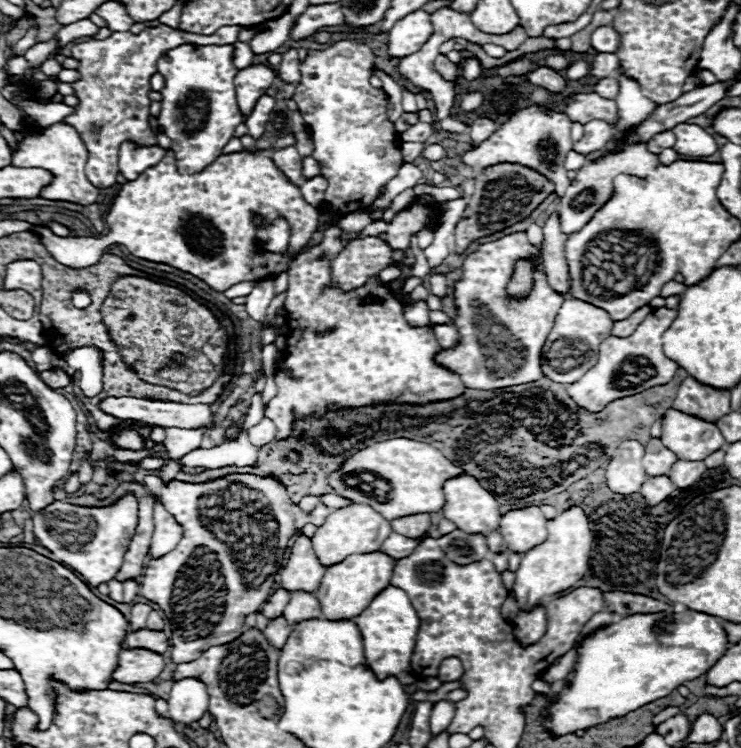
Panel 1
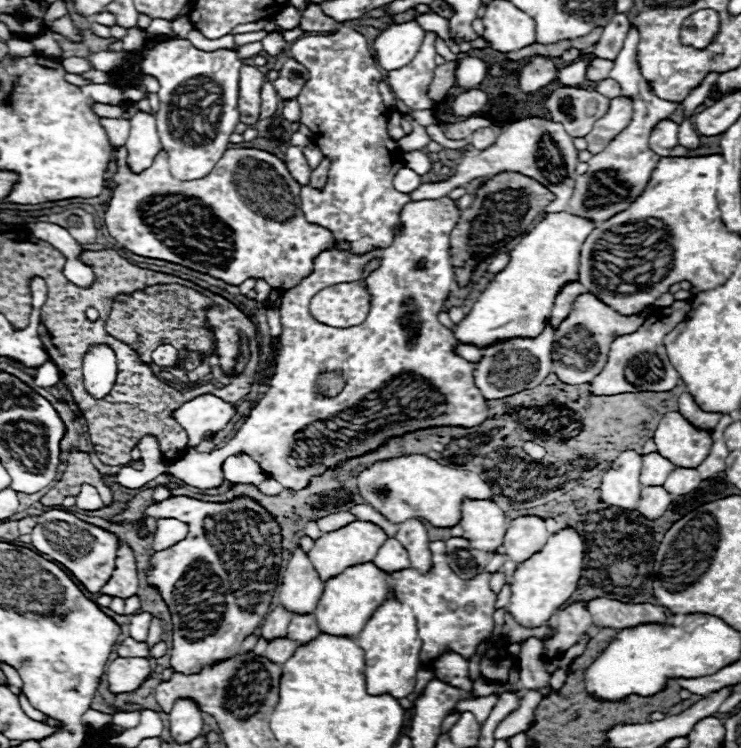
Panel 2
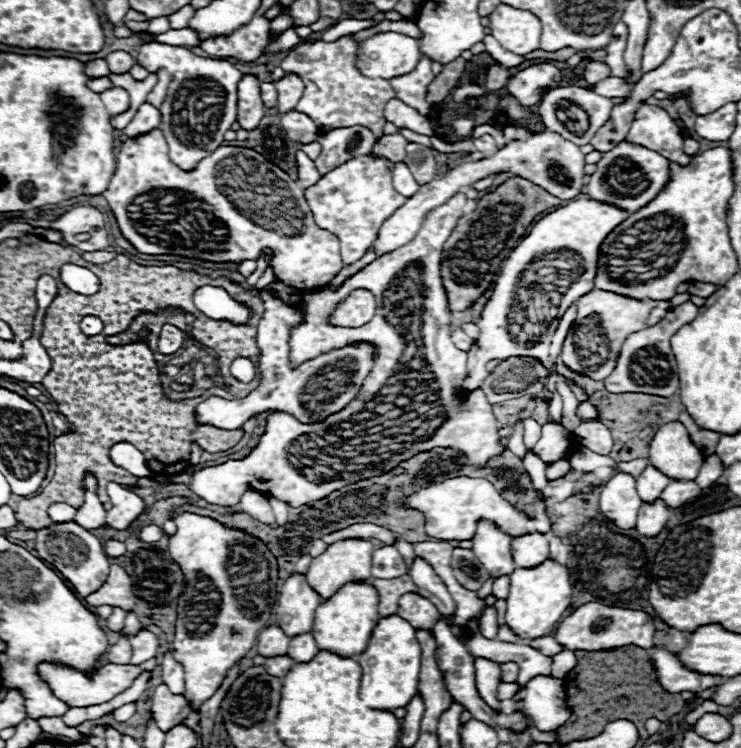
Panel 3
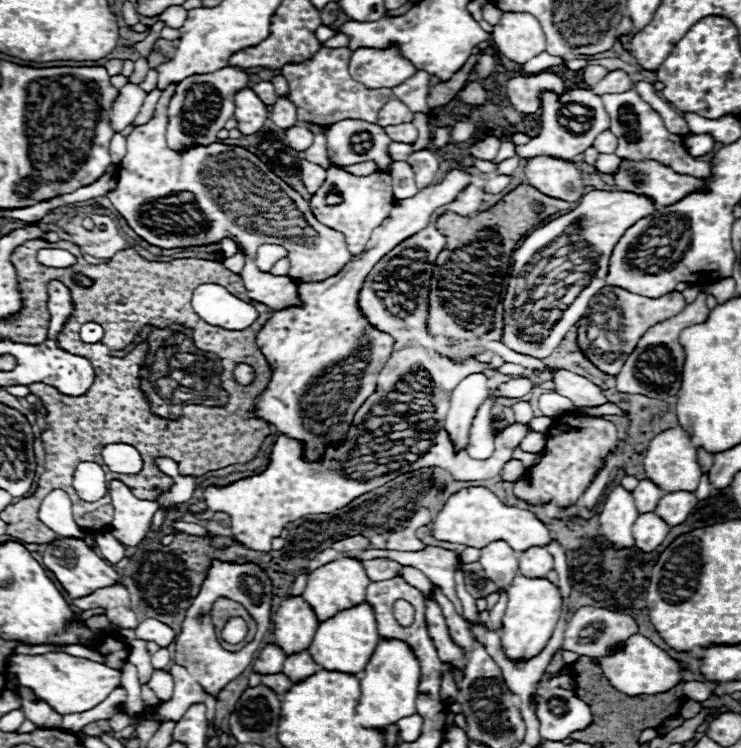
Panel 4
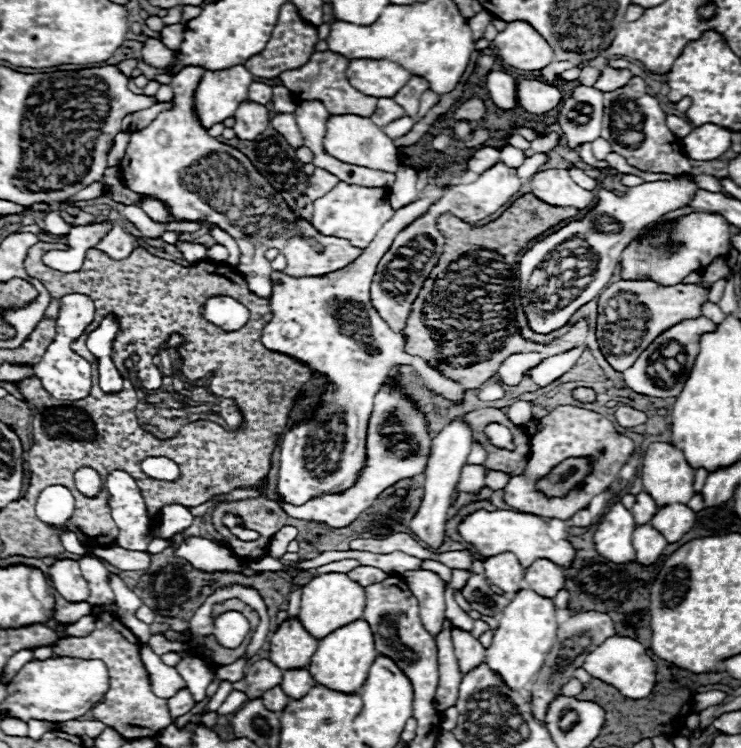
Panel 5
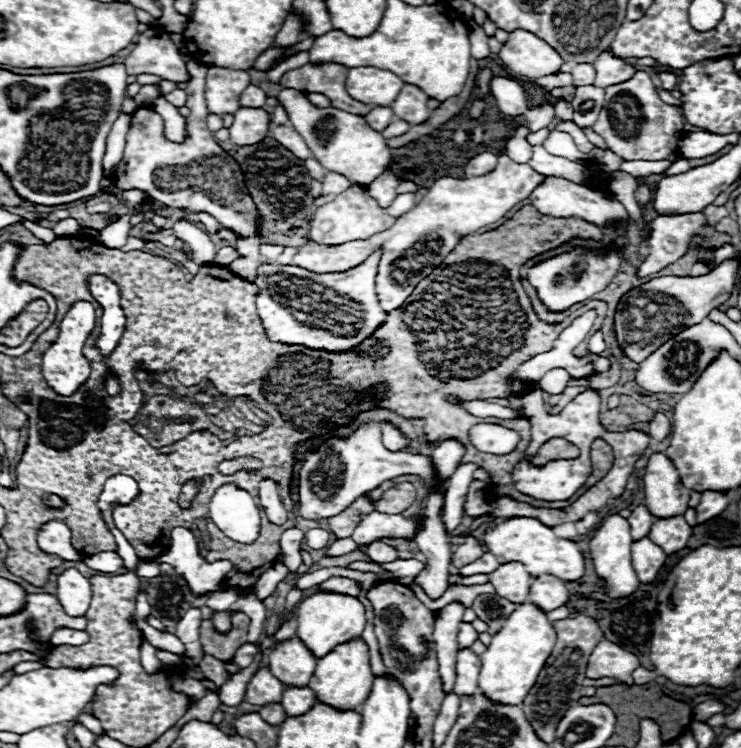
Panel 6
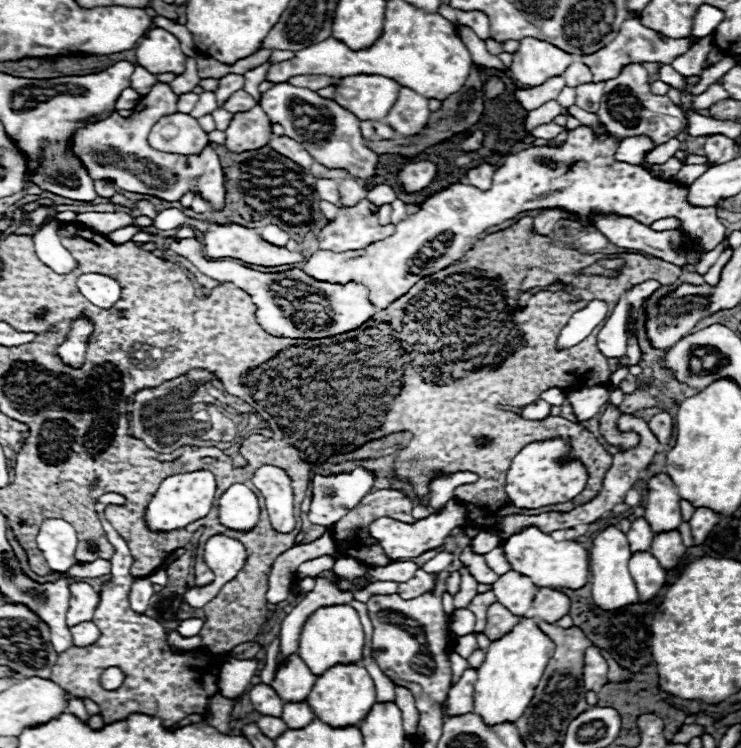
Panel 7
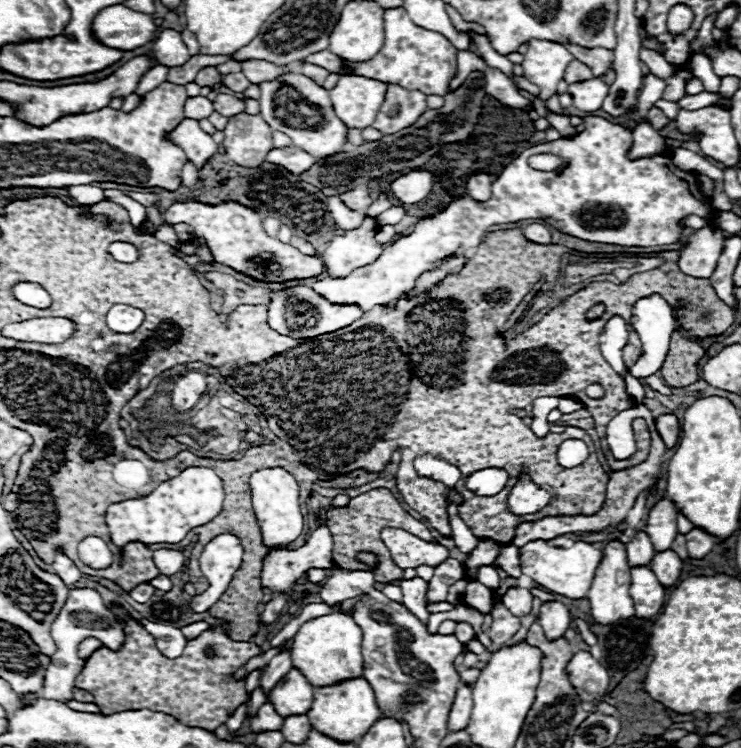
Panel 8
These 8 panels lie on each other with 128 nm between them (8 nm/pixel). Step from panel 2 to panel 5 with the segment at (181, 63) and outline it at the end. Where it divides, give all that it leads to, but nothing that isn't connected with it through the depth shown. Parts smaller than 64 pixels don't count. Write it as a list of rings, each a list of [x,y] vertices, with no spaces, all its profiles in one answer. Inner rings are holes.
[[[242,64],[226,70],[204,72],[194,92],[194,108],[200,124],[208,130],[234,116],[238,104],[246,100],[252,82],[254,76]]]

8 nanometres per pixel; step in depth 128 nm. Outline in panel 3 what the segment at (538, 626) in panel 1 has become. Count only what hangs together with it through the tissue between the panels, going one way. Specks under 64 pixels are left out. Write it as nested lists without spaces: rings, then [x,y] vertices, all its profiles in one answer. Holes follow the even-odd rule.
[[[534,676],[528,680],[522,708],[528,716],[532,716],[532,724],[542,732],[554,732],[562,726],[570,710],[566,708],[564,680],[556,680],[552,676]]]

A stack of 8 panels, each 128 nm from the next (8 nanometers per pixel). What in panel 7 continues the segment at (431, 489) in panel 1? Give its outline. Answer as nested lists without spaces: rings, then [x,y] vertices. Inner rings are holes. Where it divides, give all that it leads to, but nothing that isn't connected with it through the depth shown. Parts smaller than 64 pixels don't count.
[[[528,526],[512,536],[506,538],[504,542],[504,556],[510,562],[510,566],[516,572],[526,574],[536,586],[560,586],[560,588],[582,588],[590,580],[590,558],[586,548],[580,542],[574,540],[562,540],[556,542],[550,534]]]

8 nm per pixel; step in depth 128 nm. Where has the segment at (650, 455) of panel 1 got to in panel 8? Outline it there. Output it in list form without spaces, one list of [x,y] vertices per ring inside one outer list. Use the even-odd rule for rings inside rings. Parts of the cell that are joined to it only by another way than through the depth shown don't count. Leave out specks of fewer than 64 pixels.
[[[644,530],[636,532],[630,538],[626,550],[628,550],[628,564],[630,566],[650,564],[652,556],[654,556],[654,546],[652,546],[652,542],[650,542],[650,538],[648,538],[648,534]]]

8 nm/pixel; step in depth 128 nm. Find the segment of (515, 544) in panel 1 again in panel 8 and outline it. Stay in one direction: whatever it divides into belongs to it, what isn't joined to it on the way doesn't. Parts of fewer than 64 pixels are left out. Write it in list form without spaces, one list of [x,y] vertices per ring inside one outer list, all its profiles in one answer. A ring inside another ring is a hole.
[[[552,600],[552,602],[542,602],[538,624],[544,628],[544,634],[548,638],[558,638],[566,634],[568,626],[572,624],[572,618],[562,602]]]

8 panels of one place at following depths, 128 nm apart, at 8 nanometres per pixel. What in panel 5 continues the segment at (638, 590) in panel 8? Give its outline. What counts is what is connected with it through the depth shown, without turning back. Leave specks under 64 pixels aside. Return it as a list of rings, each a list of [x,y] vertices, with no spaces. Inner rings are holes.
[[[642,524],[634,528],[634,536],[632,536],[632,544],[636,550],[636,560],[640,564],[654,564],[660,554],[666,548],[666,538],[650,524]]]

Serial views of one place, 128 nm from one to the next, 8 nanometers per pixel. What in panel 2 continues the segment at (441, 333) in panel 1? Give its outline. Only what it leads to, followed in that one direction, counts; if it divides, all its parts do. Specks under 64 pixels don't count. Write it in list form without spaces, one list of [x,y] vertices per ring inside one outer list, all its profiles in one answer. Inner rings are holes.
[[[458,342],[458,346],[454,348],[454,352],[460,354],[462,358],[470,360],[470,362],[478,362],[478,360],[480,360],[480,350],[478,350],[476,346],[472,346],[472,344],[462,344],[462,342]]]

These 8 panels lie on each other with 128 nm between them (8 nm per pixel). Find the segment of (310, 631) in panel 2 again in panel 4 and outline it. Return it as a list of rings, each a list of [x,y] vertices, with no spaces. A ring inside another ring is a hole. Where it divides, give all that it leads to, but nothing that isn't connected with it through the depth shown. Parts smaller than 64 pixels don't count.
[[[308,650],[290,654],[290,656],[284,660],[284,668],[282,668],[282,672],[292,678],[292,682],[304,680],[304,678],[312,676],[312,674],[318,672],[318,670],[320,670],[320,668],[318,668],[318,664],[312,660],[312,656],[310,656]]]

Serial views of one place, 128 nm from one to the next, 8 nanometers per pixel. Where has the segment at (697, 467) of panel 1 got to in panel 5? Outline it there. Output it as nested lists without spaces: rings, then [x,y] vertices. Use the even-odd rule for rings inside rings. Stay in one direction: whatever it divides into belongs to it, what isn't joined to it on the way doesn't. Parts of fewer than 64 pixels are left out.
[[[676,502],[676,504],[666,504],[658,508],[650,524],[658,532],[662,532],[662,536],[666,536],[668,542],[676,542],[682,538],[684,532],[688,532],[694,526],[694,518],[696,514],[688,508],[688,504]]]

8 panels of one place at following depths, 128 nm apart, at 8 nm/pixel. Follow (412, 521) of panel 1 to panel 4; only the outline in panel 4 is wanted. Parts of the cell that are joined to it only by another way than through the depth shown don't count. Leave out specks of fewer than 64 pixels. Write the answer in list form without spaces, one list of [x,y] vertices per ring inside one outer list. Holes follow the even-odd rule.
[[[434,586],[434,600],[442,608],[442,614],[446,618],[446,624],[450,628],[450,636],[454,638],[454,642],[460,644],[466,652],[470,652],[472,648],[476,648],[478,642],[472,638],[472,632],[470,632],[466,620],[460,614],[456,614],[454,604],[444,596],[442,590],[438,590],[438,586]]]

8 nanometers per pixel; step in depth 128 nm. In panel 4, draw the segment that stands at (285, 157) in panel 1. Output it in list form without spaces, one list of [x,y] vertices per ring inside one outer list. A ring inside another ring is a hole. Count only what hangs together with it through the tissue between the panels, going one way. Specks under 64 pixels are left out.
[[[302,160],[300,168],[302,168],[302,182],[306,184],[306,190],[310,194],[314,194],[322,186],[322,182],[326,180],[326,170],[318,164],[308,162],[308,160]]]

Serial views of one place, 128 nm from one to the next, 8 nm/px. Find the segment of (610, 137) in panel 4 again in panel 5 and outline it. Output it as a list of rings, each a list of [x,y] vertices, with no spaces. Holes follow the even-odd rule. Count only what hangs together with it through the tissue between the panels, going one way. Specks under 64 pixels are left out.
[[[598,138],[598,140],[592,142],[592,152],[594,152],[594,156],[596,156],[598,160],[604,160],[604,158],[612,152],[612,148],[610,148],[610,144],[608,144],[606,140]]]

